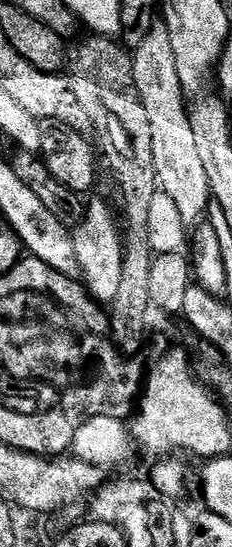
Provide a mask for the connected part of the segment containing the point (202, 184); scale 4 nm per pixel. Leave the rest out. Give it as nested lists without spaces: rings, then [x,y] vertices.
[[[157,24],[150,28],[150,32],[146,32],[146,40],[142,40],[132,54],[132,63],[138,96],[146,108],[146,116],[150,116],[150,140],[154,140],[154,168],[159,189],[170,196],[170,200],[174,200],[185,227],[195,228],[205,221],[212,189],[206,176],[206,167],[198,157],[194,132],[188,119],[190,106],[178,80],[178,63],[174,61],[170,32],[165,26]]]

